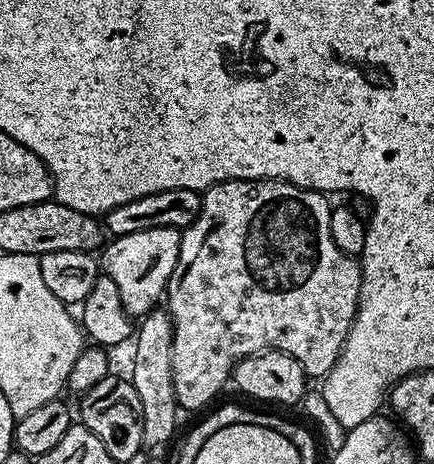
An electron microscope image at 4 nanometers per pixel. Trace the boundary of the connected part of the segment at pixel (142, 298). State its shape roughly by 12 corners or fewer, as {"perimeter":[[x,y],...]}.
{"perimeter":[[179,227],[115,236],[99,252],[129,317],[165,298]]}

